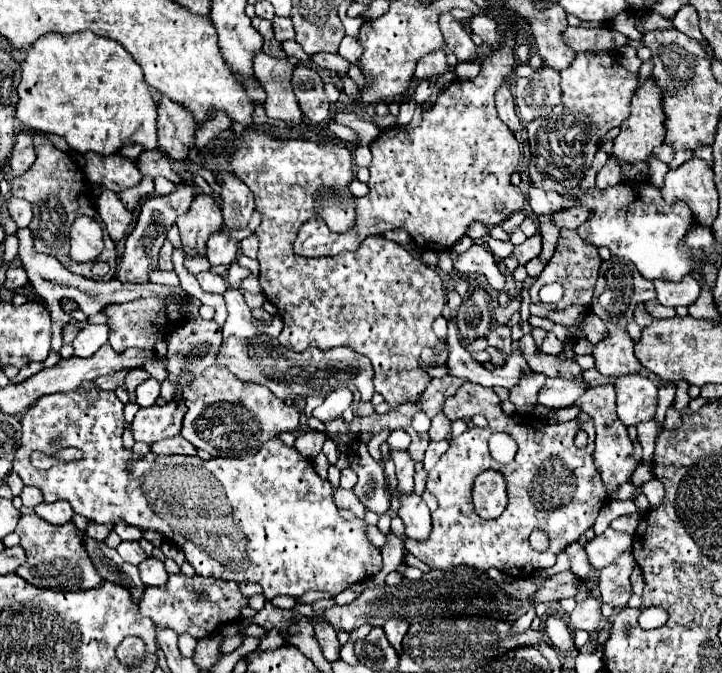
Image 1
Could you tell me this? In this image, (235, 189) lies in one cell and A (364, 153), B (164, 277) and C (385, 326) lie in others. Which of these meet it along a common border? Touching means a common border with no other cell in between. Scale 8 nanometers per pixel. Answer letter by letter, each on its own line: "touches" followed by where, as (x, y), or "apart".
A: apart
B: apart
C: touches (249, 189)

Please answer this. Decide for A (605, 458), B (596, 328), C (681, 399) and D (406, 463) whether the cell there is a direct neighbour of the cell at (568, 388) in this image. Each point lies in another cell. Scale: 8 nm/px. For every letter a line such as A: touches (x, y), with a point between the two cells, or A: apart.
A: touches (579, 397)
B: apart
C: apart
D: apart

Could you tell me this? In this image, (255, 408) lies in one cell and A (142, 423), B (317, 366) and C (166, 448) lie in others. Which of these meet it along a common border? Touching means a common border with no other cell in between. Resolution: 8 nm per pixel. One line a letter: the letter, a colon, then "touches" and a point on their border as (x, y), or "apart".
A: touches (183, 417)
B: touches (249, 381)
C: touches (189, 441)

